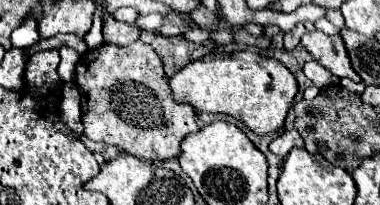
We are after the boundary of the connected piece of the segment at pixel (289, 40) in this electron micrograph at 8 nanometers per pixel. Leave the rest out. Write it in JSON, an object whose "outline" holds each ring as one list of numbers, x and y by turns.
{"outline":[[298,22,294,26,294,30,290,30,290,32,284,34,284,48,286,50,294,50,300,44,300,36,304,34,304,30,312,30,312,28,314,28,312,22]]}

